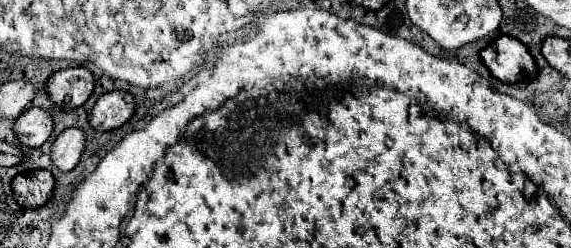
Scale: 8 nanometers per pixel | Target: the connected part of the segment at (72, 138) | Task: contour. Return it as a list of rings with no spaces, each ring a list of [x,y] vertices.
[[[79,128],[63,130],[51,146],[51,162],[61,172],[69,172],[79,164],[83,146],[85,146],[85,136]]]

